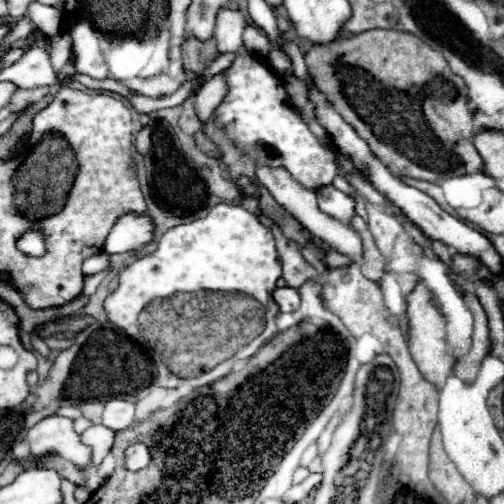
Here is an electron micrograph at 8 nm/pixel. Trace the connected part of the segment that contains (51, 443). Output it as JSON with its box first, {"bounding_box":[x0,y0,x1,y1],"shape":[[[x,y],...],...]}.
{"bounding_box":[25,416,93,468],"shape":[[[65,416],[43,418],[27,432],[25,442],[29,444],[35,458],[59,454],[81,468],[87,468],[93,456],[93,450],[81,442],[81,434],[75,432],[73,420]]]}

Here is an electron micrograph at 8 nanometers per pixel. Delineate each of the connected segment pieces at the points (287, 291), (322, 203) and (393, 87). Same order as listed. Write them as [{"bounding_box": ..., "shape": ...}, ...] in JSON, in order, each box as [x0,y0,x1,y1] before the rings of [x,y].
[{"bounding_box":[273,288,301,312],"shape":[[[277,288],[273,292],[273,298],[275,302],[281,306],[281,312],[295,312],[301,304],[301,296],[299,296],[299,290],[297,288]]]},{"bounding_box":[317,186,355,226],"shape":[[[321,186],[317,190],[317,200],[321,212],[327,216],[333,216],[335,220],[341,220],[343,224],[351,226],[351,218],[355,216],[355,200],[353,196],[337,190],[335,186]]]},{"bounding_box":[305,30,485,184],"shape":[[[367,30],[351,38],[339,38],[327,46],[313,46],[305,54],[305,62],[327,102],[353,126],[393,176],[439,184],[453,176],[483,172],[485,162],[473,144],[477,128],[473,120],[475,112],[469,108],[465,80],[451,70],[441,52],[433,50],[421,38],[397,30]]]}]

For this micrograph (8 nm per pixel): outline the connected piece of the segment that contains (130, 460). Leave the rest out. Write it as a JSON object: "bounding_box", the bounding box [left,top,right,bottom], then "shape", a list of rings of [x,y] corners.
{"bounding_box":[125,442,153,472],"shape":[[[135,442],[135,444],[127,446],[127,450],[125,450],[125,468],[127,470],[139,472],[139,470],[145,470],[151,462],[153,462],[153,454],[147,444]]]}

